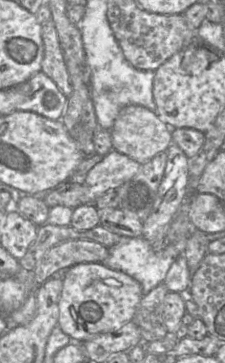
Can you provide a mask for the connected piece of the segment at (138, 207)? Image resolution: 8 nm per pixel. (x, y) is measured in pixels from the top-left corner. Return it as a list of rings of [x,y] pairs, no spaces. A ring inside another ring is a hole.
[[[161,152],[140,166],[137,174],[116,189],[119,208],[141,221],[148,218],[164,175],[167,152]]]

